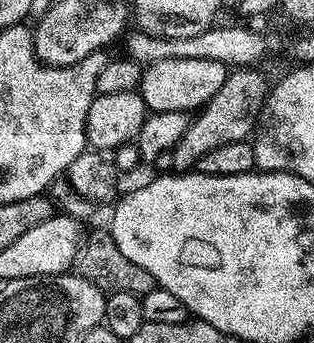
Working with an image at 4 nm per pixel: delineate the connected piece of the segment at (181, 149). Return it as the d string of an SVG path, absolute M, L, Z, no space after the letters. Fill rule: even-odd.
M257 67L234 68L226 76L223 87L219 87L219 91L211 95L209 102L196 110L194 117L197 118L194 121L192 118L186 124L179 143L172 150L174 170L192 170L197 164L199 155L207 155L211 147L223 147L223 143L235 143L252 138L271 88L271 81L268 81L259 69Z

